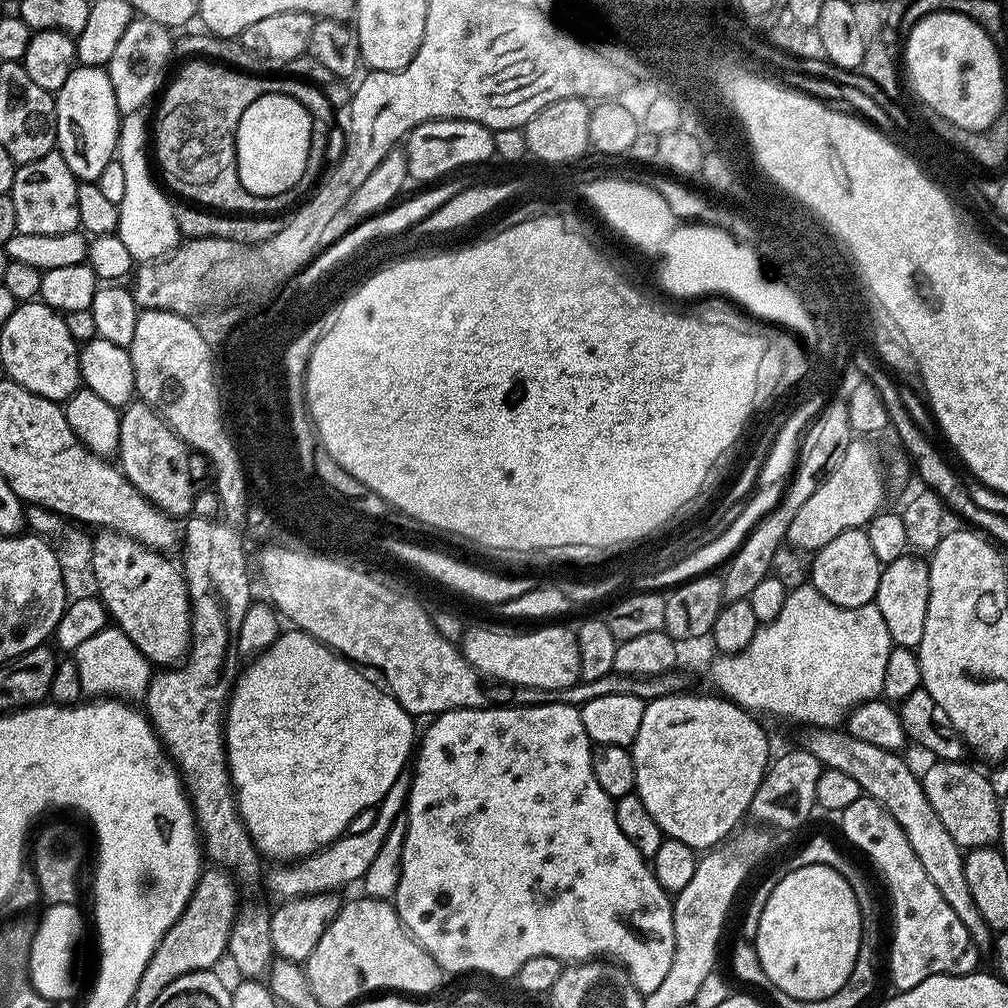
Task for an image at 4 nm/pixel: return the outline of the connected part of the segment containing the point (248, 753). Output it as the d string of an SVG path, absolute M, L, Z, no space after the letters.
M299 630L281 631L280 637L278 637L265 652L260 653L260 655L255 657L255 659L249 664L252 665L250 665L249 668L237 678L236 685L233 686L232 692L230 691L230 695L228 696L228 706L224 714L224 745L226 746L226 754L228 755L228 769L232 775L232 787L236 790L236 807L240 809L240 817L246 826L246 830L250 834L250 838L256 843L257 852L263 854L267 859L269 856L270 859L276 860L272 862L295 862L304 859L305 856L313 856L318 850L322 850L323 848L328 847L329 844L333 844L336 839L348 832L350 822L354 822L354 818L358 818L358 814L362 814L362 810L376 808L377 805L379 805L381 798L386 794L386 790L390 790L390 786L394 786L398 774L402 774L409 767L410 757L414 752L414 741L418 736L418 728L416 732L415 726L412 725L415 724L413 717L409 716L407 710L392 697L391 692L385 690L379 683L376 685L370 677L363 676L363 674L360 673L363 671L361 671L353 661L341 656L338 652L333 652L332 649L326 647L321 640L316 640L313 636L306 634L305 632Z

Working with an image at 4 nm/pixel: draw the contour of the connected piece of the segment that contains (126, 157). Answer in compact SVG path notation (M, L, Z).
M143 111L130 112L121 119L118 145L118 158L122 162L126 182L126 195L119 204L120 217L115 235L126 245L126 250L130 250L132 259L136 262L161 260L169 252L173 252L182 240L178 222L174 218L173 201L168 201L169 193L158 183L153 165L150 163L150 124L149 121L148 124L144 121L144 115Z

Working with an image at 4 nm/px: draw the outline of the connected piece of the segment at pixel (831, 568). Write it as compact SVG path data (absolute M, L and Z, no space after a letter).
M851 528L831 542L826 542L811 557L812 570L810 583L826 599L834 602L834 606L843 608L857 608L873 603L878 590L882 565L870 546L870 538L864 528Z

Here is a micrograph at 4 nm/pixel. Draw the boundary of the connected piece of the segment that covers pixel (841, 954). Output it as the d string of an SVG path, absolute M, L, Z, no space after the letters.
M824 864L796 866L792 870L773 883L772 893L766 899L754 933L756 956L773 988L790 994L795 1000L821 1000L838 991L854 970L862 935L860 910L854 890L850 890L850 882L842 878L838 870Z

